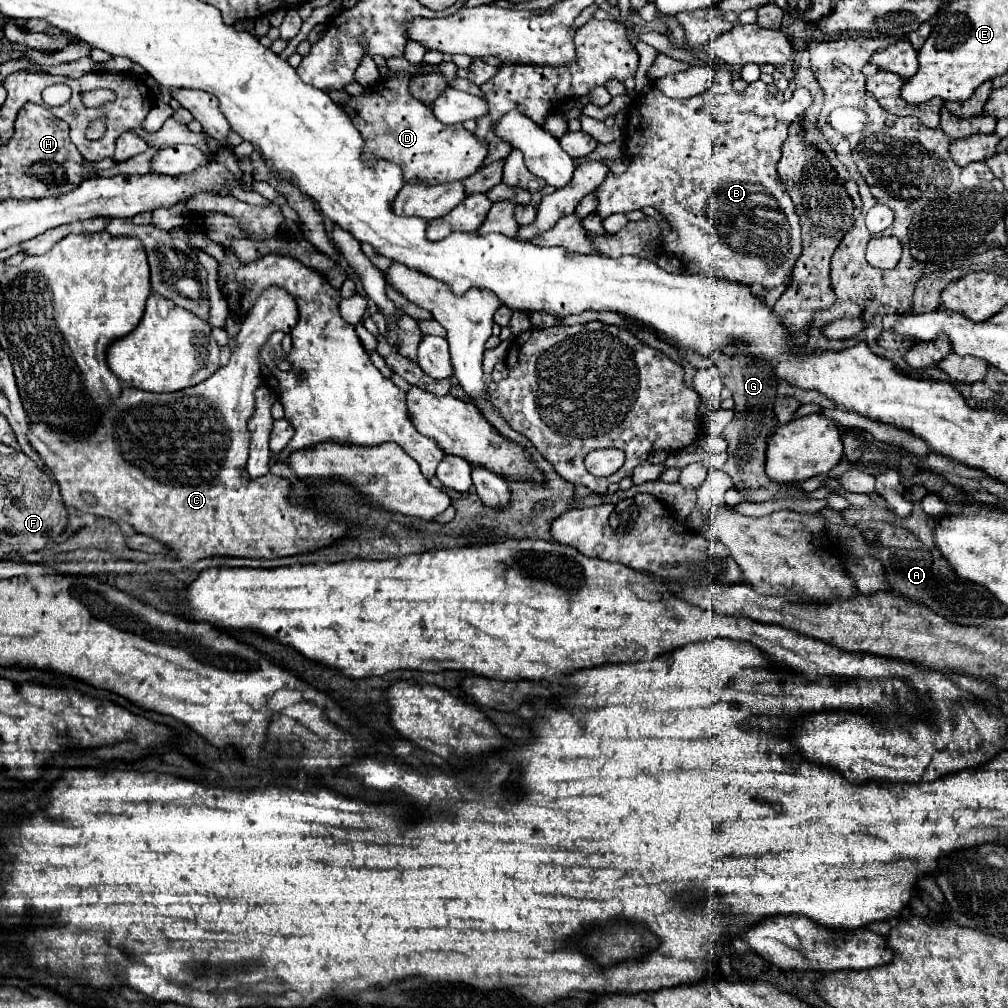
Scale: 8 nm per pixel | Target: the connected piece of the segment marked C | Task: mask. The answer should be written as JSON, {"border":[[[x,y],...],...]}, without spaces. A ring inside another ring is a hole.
{"border":[[[272,285],[256,299],[254,309],[250,309],[244,317],[228,365],[218,367],[218,371],[214,371],[214,375],[206,381],[174,393],[150,393],[124,387],[122,395],[104,411],[98,429],[90,437],[72,437],[58,431],[54,433],[46,425],[30,425],[28,439],[56,477],[60,493],[64,491],[64,503],[84,513],[126,521],[138,533],[152,535],[154,539],[166,543],[174,551],[174,557],[182,561],[196,561],[212,555],[274,559],[310,553],[340,539],[346,531],[342,521],[322,517],[304,505],[288,503],[290,481],[272,473],[252,481],[246,477],[250,439],[246,423],[256,409],[254,391],[262,383],[258,357],[272,333],[288,333],[296,321],[296,301],[286,289]],[[302,523],[310,527],[310,535],[306,539],[296,537],[296,527]]]}

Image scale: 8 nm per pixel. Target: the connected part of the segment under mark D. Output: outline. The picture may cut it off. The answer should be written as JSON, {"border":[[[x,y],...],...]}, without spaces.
{"border":[[[408,77],[382,79],[376,83],[376,87],[368,87],[362,97],[352,97],[344,105],[352,123],[366,141],[366,157],[382,157],[386,161],[398,163],[406,181],[420,179],[424,183],[448,183],[456,179],[462,181],[476,173],[488,155],[486,141],[466,131],[460,123],[440,123],[428,105],[412,97],[408,83]]]}

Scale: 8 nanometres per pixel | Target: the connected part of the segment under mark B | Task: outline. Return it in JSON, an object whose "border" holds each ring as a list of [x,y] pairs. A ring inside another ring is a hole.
{"border":[[[721,69],[717,74],[722,74],[720,79],[716,79],[710,88],[704,93],[688,97],[688,99],[670,99],[664,93],[660,93],[656,87],[652,87],[648,93],[638,95],[632,103],[632,109],[628,111],[628,125],[626,125],[626,147],[630,153],[630,165],[626,169],[626,173],[622,175],[614,175],[610,173],[606,177],[606,183],[602,183],[594,193],[598,197],[598,207],[596,207],[596,215],[600,219],[614,215],[614,213],[630,213],[642,207],[654,207],[656,211],[660,211],[664,215],[664,219],[670,223],[672,231],[676,233],[674,241],[668,241],[668,245],[664,245],[666,253],[672,253],[680,259],[680,263],[688,269],[700,269],[706,275],[714,275],[714,277],[722,277],[722,279],[730,279],[730,281],[738,281],[744,285],[752,285],[752,287],[762,287],[762,289],[772,289],[772,287],[788,287],[792,281],[792,269],[796,259],[802,253],[802,239],[800,239],[800,223],[798,223],[798,215],[794,211],[794,205],[790,201],[788,191],[780,185],[780,177],[776,173],[776,163],[780,159],[780,147],[784,143],[784,139],[788,137],[788,127],[792,121],[796,121],[810,105],[812,105],[812,95],[808,93],[808,89],[804,87],[796,87],[790,99],[778,99],[776,95],[772,95],[768,91],[768,85],[762,81],[750,83],[748,89],[744,93],[736,93],[732,89],[732,75],[728,69]]]}

